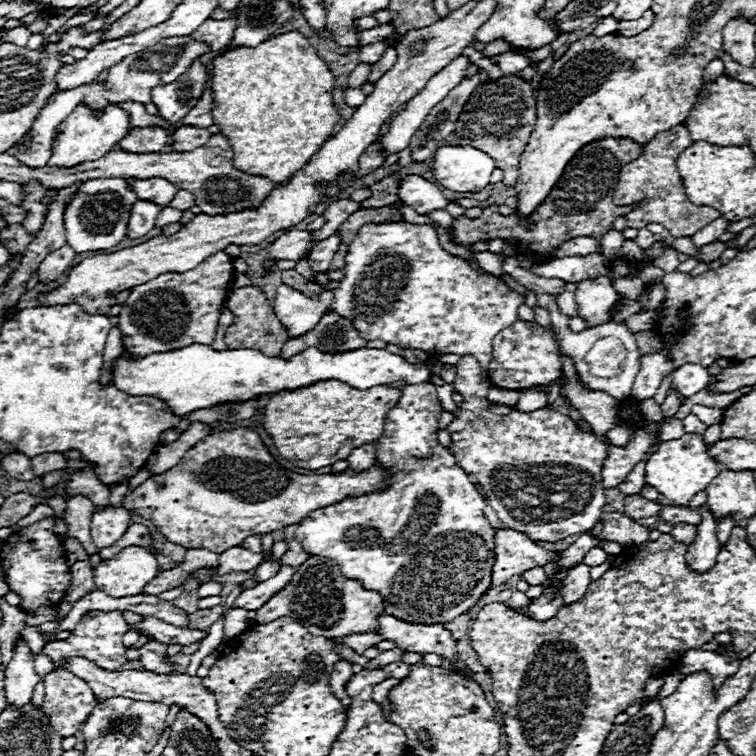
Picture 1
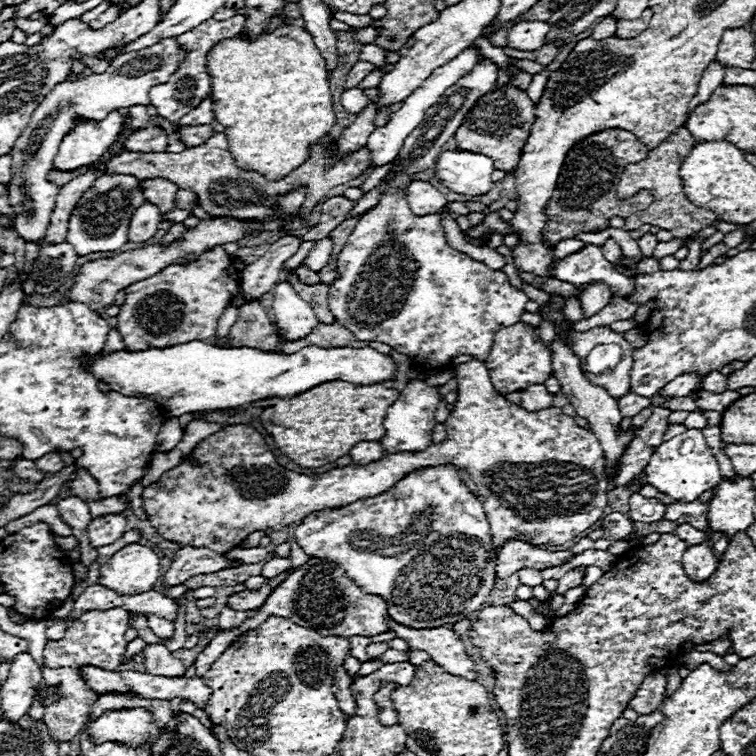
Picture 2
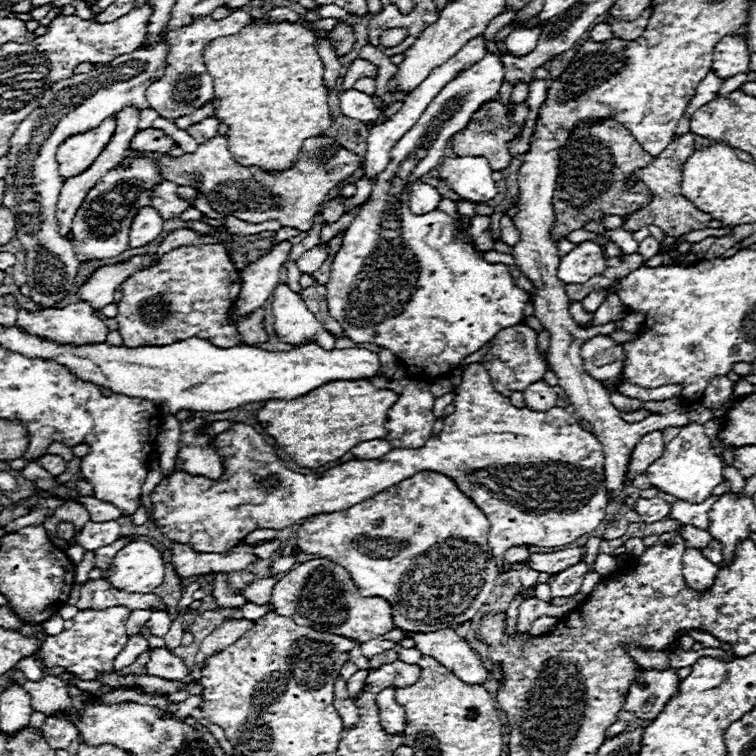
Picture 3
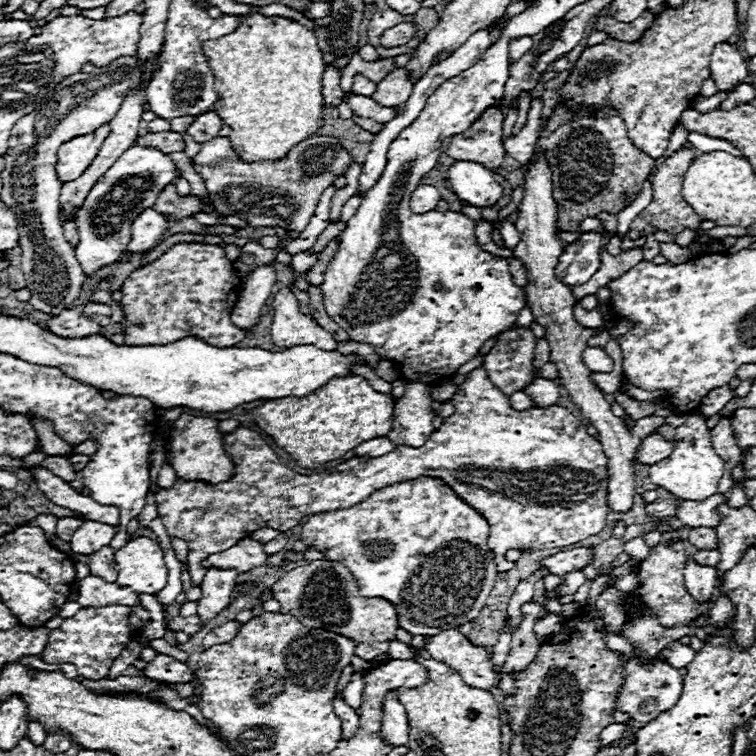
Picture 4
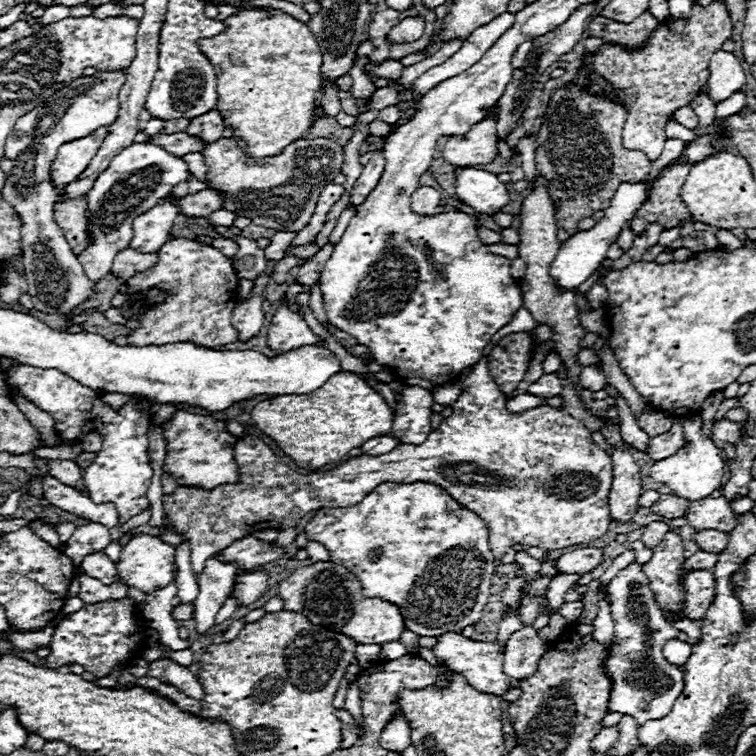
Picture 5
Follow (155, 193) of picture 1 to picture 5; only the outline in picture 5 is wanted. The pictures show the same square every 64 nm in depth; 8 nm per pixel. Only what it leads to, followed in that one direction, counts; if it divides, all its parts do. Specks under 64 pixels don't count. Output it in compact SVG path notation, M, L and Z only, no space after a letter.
M204 188L202 192L198 194L188 194L184 198L174 198L174 196L168 196L178 208L180 212L188 214L188 216L198 216L198 218L208 218L212 212L224 208L224 202L222 202L222 192L214 190L214 188Z

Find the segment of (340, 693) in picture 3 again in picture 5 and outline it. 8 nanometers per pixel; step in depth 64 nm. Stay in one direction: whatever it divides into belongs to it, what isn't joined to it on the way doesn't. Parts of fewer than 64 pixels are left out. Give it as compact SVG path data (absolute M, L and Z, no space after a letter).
M336 710L336 716L342 720L342 748L350 748L358 740L358 730L354 718L346 710Z

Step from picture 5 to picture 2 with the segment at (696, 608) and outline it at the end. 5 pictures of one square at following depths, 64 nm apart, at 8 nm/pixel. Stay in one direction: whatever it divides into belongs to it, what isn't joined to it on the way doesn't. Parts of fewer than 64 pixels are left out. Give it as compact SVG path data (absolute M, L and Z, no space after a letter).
M708 540L704 544L690 546L684 552L682 562L684 562L686 576L690 576L690 580L696 580L696 582L708 580L716 572L716 566L718 566L718 560L714 558L712 550L708 548Z

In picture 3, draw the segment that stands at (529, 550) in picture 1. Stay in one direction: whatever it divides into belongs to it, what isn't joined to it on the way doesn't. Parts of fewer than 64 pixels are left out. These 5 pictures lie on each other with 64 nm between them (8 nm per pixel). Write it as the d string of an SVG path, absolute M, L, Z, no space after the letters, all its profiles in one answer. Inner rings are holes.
M516 546L516 548L508 548L506 552L504 552L504 560L508 562L508 564L514 564L514 562L524 562L526 558L528 558L530 554L528 554L528 548L526 546ZM568 548L552 554L534 554L532 556L532 568L538 572L548 572L548 574L560 574L568 570L574 564L580 564L584 556L582 548Z

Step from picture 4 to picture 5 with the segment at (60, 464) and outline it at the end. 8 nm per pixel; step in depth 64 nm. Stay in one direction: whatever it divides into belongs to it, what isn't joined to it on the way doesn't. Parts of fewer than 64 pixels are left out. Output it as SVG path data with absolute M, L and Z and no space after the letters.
M52 460L50 466L48 466L48 472L50 472L54 478L62 480L62 484L72 486L72 488L76 488L78 482L82 480L82 470L80 470L78 464L72 462L72 460Z

